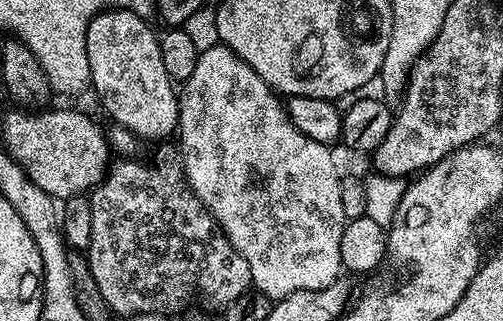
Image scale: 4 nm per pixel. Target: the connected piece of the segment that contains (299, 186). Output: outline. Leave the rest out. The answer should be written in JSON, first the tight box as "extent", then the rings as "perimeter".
{"extent":[177,44,347,300],"perimeter":[[[224,44],[202,50],[195,64],[195,72],[191,72],[191,76],[184,82],[183,89],[180,91],[177,124],[179,135],[181,134],[179,165],[185,172],[185,181],[193,189],[195,196],[199,196],[201,203],[209,209],[229,243],[239,252],[239,256],[247,260],[247,268],[251,268],[253,286],[260,293],[270,300],[280,300],[291,296],[291,292],[327,288],[327,284],[338,281],[340,274],[337,273],[342,273],[343,270],[339,256],[339,240],[343,240],[343,228],[347,220],[343,216],[343,203],[339,196],[339,184],[343,174],[342,171],[337,171],[337,162],[332,154],[334,151],[328,146],[311,140],[311,136],[303,136],[303,132],[299,132],[299,128],[291,124],[286,103],[272,86],[265,83],[263,76],[259,76],[259,72],[251,68],[251,64],[244,62],[238,54],[228,50]]]}

